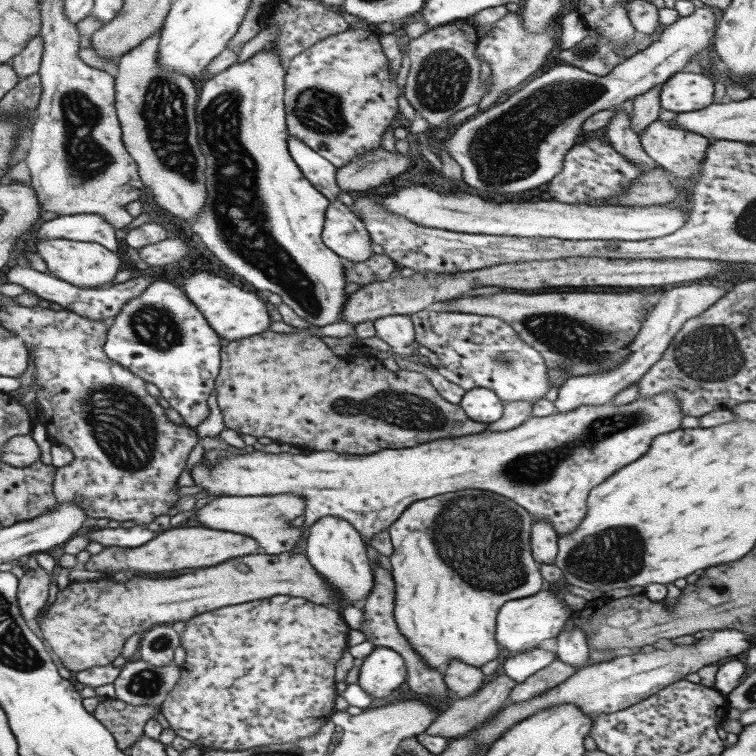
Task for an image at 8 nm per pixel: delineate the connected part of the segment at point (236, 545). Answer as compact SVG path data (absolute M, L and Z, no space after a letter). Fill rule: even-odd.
M174 528L174 530L162 532L160 536L156 536L154 540L150 540L140 548L106 547L100 553L92 555L81 567L89 571L100 570L100 572L132 570L136 574L168 574L174 570L178 572L178 570L190 570L190 568L216 566L230 558L254 554L256 548L258 548L256 540L244 534L220 532L220 530L208 530L208 528Z

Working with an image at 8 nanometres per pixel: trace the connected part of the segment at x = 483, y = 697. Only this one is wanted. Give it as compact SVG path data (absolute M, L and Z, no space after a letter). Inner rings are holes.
M498 673L498 677L491 678L476 694L453 700L453 703L434 719L430 727L426 728L424 734L428 734L428 736L442 736L442 738L449 740L463 737L468 732L477 729L506 706L509 703L510 691L516 685L517 682L514 682L512 678Z

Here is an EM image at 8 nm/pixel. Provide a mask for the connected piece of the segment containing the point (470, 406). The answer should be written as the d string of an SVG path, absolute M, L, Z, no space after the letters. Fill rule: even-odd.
M482 387L466 391L459 406L474 422L489 424L503 415L505 405L492 390Z

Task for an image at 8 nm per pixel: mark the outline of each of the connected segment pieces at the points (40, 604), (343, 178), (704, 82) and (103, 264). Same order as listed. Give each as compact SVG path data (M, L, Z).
M31 557L31 567L28 567L28 574L19 577L17 590L18 607L26 622L32 622L36 616L45 608L48 600L48 588L50 588L51 578L48 572L42 568Z
M378 147L337 169L336 182L344 192L366 191L404 172L411 160L409 155Z
M678 71L661 84L661 108L677 113L702 110L715 102L715 81L704 73Z
M42 238L35 245L37 253L45 260L49 272L54 277L70 282L78 288L95 289L98 286L108 286L122 266L122 260L116 252L112 252L96 242L78 242L66 240L66 238L52 238L52 240Z

